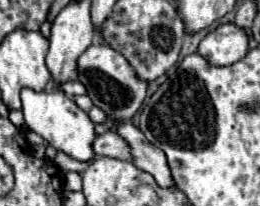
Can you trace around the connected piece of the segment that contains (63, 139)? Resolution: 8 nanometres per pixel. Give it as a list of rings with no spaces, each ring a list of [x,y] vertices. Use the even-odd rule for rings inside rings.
[[[31,88],[21,90],[21,102],[23,102],[23,114],[25,114],[25,124],[29,130],[39,134],[43,140],[47,140],[53,148],[69,154],[71,158],[77,160],[91,160],[95,158],[91,142],[95,140],[95,130],[93,122],[89,116],[73,102],[73,98],[65,96],[57,88],[47,88],[41,92],[33,92]]]

